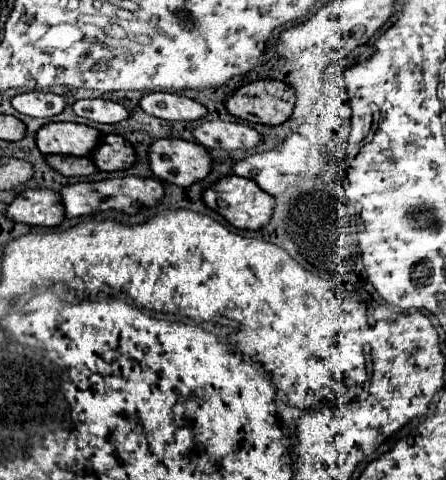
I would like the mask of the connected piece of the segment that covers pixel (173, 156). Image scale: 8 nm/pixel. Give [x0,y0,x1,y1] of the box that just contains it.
[149,138,211,186]

